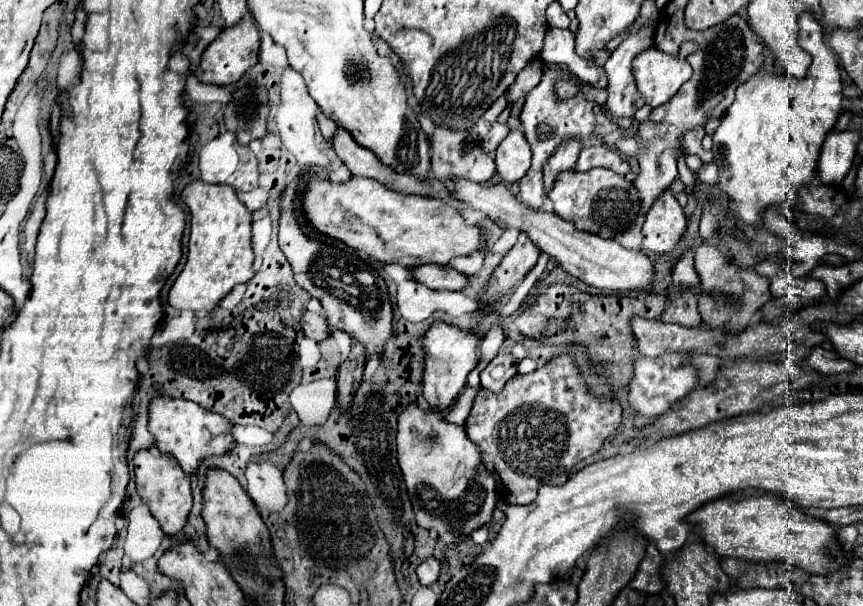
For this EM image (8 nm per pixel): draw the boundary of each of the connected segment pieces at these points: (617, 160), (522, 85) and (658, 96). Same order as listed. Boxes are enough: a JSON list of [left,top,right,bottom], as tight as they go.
[[575,146,631,176],[505,58,543,102],[633,48,691,108]]

